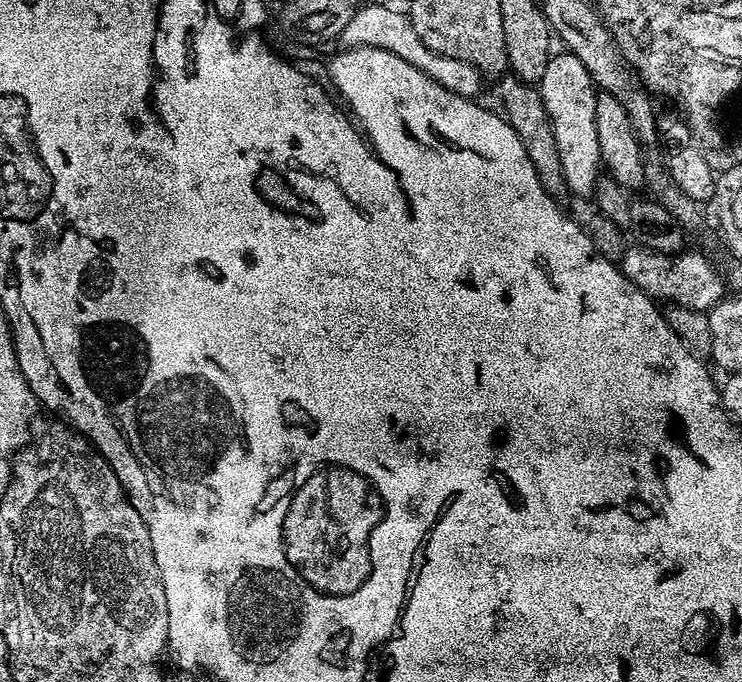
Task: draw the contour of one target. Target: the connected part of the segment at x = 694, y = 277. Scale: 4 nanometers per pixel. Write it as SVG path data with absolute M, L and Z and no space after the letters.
M632 246L618 263L620 273L637 284L647 296L657 302L681 304L690 310L707 312L726 295L726 281L718 270L700 252L681 250L675 254L651 252L643 246Z

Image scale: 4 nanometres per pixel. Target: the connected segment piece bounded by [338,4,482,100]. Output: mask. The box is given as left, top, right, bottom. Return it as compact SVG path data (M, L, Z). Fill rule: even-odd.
M368 4L365 8L363 5L346 24L346 30L342 30L338 40L339 43L344 43L345 49L381 48L390 54L398 54L402 62L410 62L410 66L422 70L422 74L441 84L448 92L458 94L467 100L476 100L479 97L480 83L482 83L479 70L456 58L446 58L446 54L434 54L434 50L430 50L426 42L422 42L422 38L414 34L414 26L407 11L395 12L384 4Z

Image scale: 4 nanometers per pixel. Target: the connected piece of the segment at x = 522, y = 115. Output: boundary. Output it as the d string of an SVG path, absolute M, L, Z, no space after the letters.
M508 74L500 81L500 96L504 104L502 107L505 120L526 146L526 154L530 156L531 162L538 173L538 180L542 188L557 204L564 206L567 201L571 201L572 195L568 189L568 183L562 174L561 159L558 158L557 142L554 140L552 124L545 112L544 100L540 96L540 91L535 85L525 83L517 79L516 76Z

